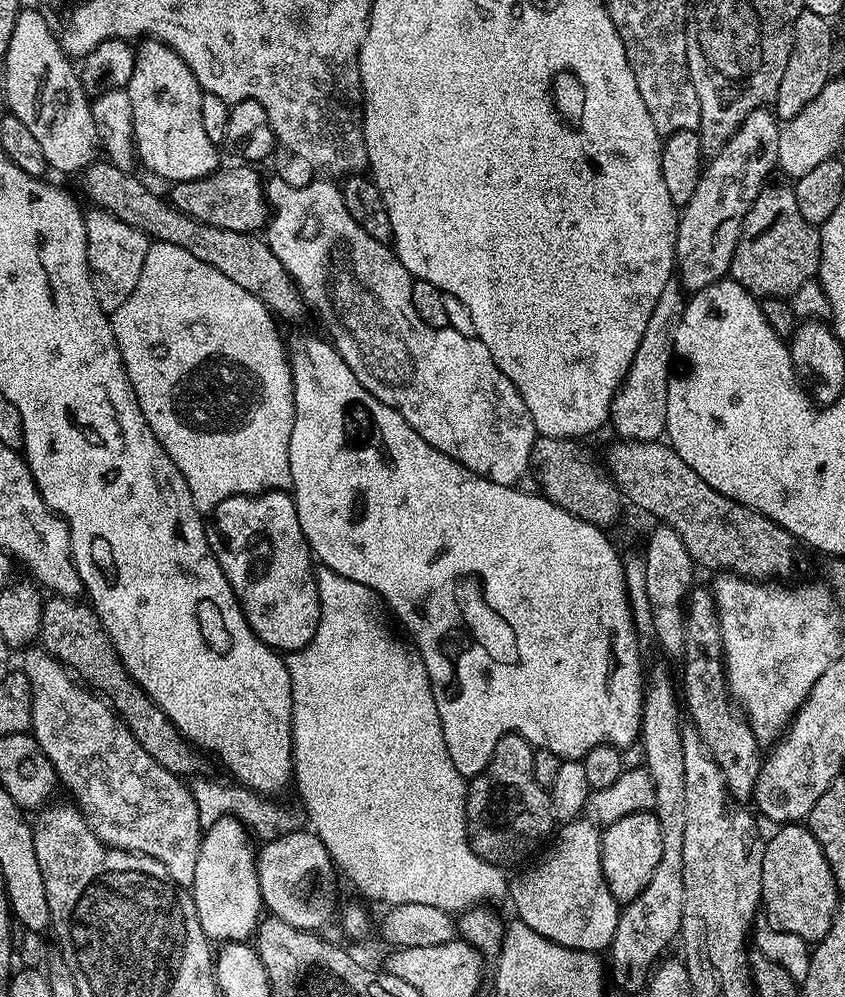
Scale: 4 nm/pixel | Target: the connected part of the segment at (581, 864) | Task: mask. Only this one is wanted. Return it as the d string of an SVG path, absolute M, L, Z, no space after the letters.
M587 818L561 823L551 841L548 857L538 861L532 872L522 873L510 884L515 915L530 930L555 944L597 954L611 945L621 910L602 874L601 835L601 829Z

